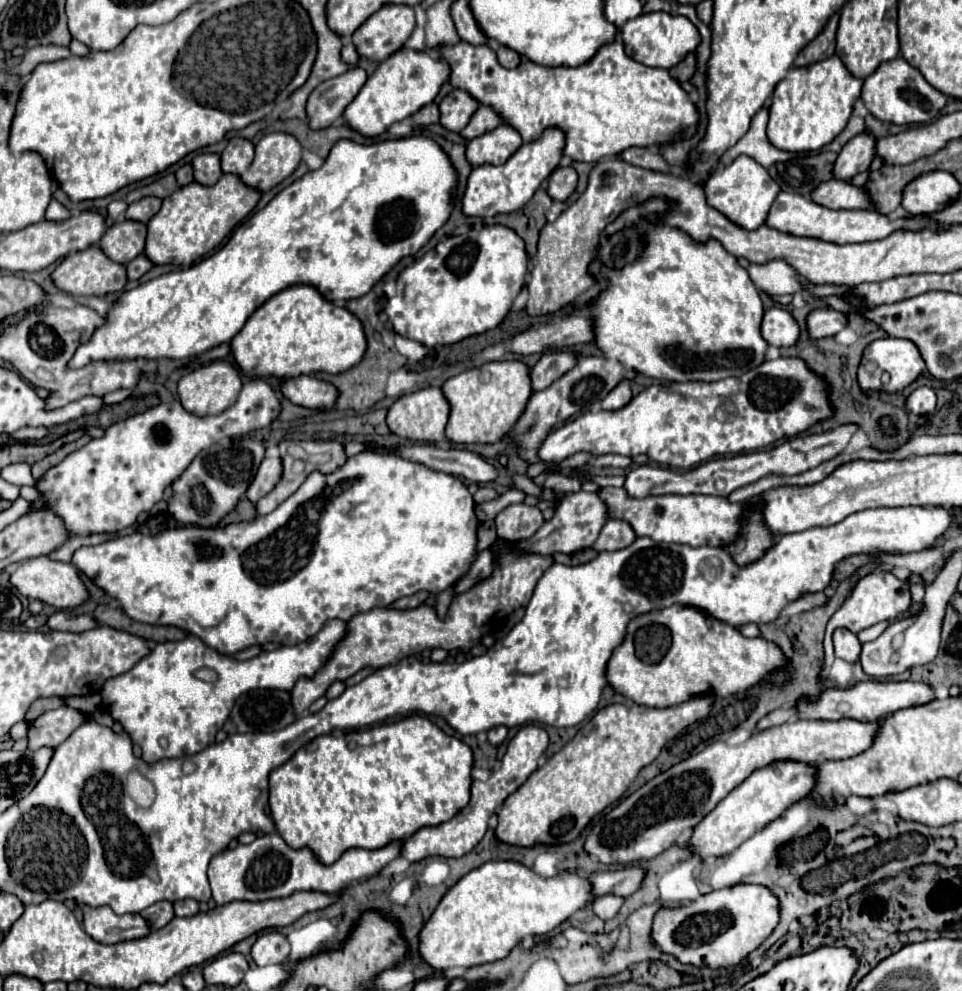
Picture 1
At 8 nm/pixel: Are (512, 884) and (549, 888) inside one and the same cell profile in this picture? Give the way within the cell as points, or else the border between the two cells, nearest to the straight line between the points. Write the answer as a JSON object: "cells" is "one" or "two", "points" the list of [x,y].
{"cells":"one","points":[[534,899]]}

